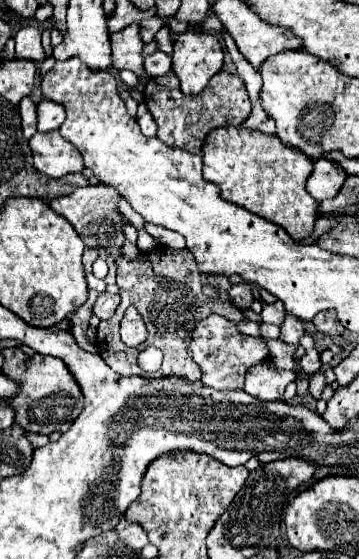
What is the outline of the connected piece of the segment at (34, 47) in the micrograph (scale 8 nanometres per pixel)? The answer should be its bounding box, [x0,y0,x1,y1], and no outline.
[16,27,46,61]

